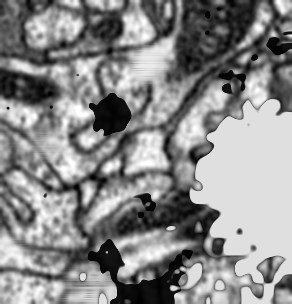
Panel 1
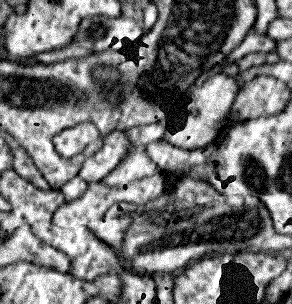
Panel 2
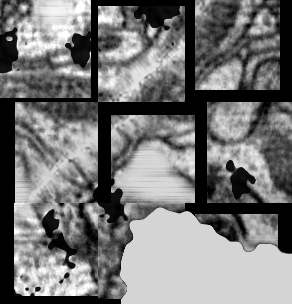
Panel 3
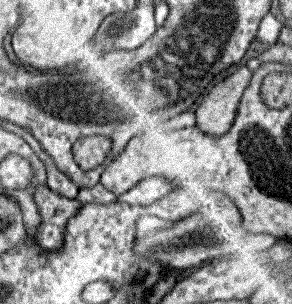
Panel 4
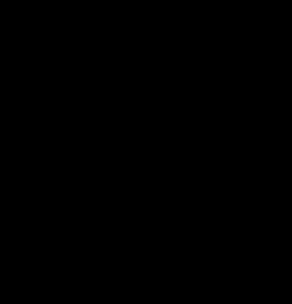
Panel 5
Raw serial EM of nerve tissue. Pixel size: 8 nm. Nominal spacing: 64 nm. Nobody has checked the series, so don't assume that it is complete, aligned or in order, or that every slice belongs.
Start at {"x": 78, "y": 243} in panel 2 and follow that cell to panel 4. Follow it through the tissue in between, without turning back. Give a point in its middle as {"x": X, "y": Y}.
{"x": 55, "y": 211}

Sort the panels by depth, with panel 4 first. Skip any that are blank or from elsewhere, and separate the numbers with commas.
4, 3, 2, 1

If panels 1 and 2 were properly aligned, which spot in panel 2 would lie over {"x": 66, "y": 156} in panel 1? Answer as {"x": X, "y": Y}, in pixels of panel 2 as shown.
{"x": 51, "y": 156}

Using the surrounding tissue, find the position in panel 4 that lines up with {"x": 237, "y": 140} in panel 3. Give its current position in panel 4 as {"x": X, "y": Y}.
{"x": 215, "y": 139}

